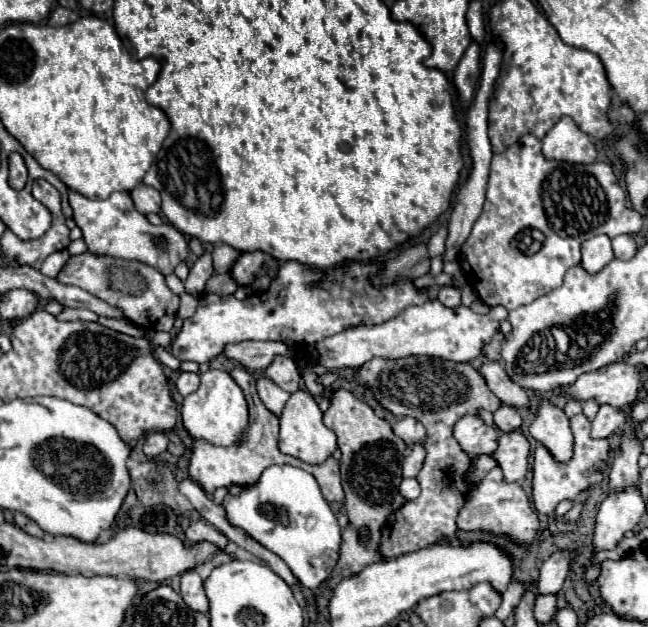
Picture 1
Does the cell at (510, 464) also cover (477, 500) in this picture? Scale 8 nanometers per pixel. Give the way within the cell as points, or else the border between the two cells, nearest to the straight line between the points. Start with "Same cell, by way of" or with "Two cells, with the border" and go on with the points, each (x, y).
Two cells, with the border (498, 465), (501, 467), (503, 476), (505, 477), (505, 480), (507, 482), (518, 482), (521, 484)

